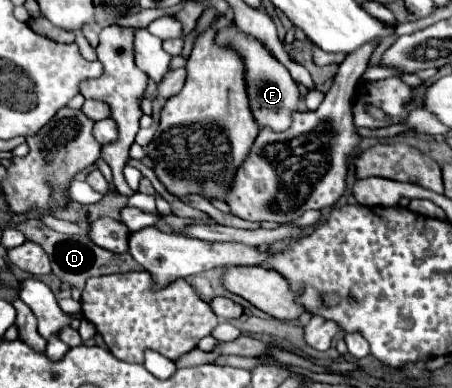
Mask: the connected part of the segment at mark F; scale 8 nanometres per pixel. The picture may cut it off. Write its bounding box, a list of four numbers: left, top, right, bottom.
[216,17,300,131]

